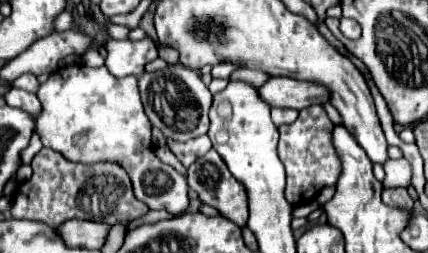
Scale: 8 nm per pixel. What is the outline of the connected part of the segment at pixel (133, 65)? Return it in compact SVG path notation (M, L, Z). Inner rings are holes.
M150 36L144 40L109 40L106 46L106 66L116 78L140 76L144 66L158 56L156 44Z

